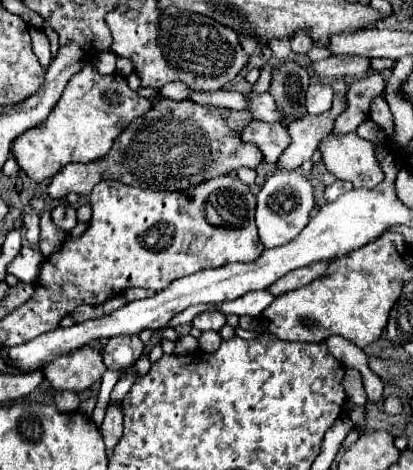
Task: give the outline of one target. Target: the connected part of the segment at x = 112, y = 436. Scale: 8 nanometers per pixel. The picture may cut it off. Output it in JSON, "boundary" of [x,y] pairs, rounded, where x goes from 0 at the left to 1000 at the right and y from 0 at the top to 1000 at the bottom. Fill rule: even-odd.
{"boundary":[[[262,855],[257,864],[257,889],[242,906],[242,923],[257,940],[257,962],[266,966],[276,957],[276,945],[286,945],[295,928],[295,855]]]}

